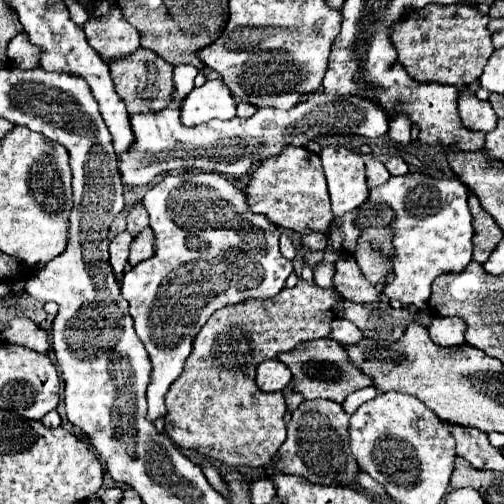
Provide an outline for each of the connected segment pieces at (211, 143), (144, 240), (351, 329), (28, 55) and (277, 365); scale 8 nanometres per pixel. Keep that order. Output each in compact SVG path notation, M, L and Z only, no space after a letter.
M314 92L312 96L308 96L306 102L300 102L296 104L296 108L290 110L264 108L248 120L236 116L228 122L212 120L210 124L194 128L182 126L180 110L174 110L178 110L178 104L172 104L172 108L166 108L158 114L136 114L130 118L134 144L118 160L122 184L130 188L146 186L158 174L190 168L242 178L254 164L260 164L270 156L280 156L280 152L288 144L306 146L308 142L326 134L356 134L374 140L384 138L384 134L388 132L388 116L384 116L384 112L376 108L376 104L368 104L368 100L360 100L360 96L342 98L324 96L322 92Z
M146 228L130 244L130 260L128 260L130 266L136 266L138 262L152 256L152 248L154 248L154 236L152 236L152 230Z
M332 320L332 324L330 324L330 328L332 328L332 332L330 332L330 338L334 340L334 342L338 342L340 346L352 346L352 344L358 344L362 338L364 338L364 334L362 334L362 330L358 330L352 322L348 322L348 320Z
M24 32L8 44L8 58L16 68L36 68L36 52L32 52L32 46L28 44L28 36L24 36Z
M266 360L256 370L256 382L264 392L278 392L290 384L290 370L280 360Z

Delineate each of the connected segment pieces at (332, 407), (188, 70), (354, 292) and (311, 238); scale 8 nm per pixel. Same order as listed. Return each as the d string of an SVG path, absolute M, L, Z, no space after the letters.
M306 400L292 414L288 422L288 438L278 450L276 470L284 474L296 474L314 484L340 484L352 486L358 472L358 464L350 454L348 444L348 420L350 416L338 402L332 400Z
M182 64L174 68L174 84L176 84L176 102L182 100L192 88L194 88L194 78L198 70L192 64Z
M344 256L336 262L334 288L340 292L344 300L350 300L350 302L378 302L380 300L376 286L370 284L362 276L352 256Z
M318 232L302 236L302 244L308 244L308 248L316 248L316 250L326 250L326 246L328 246L326 236L318 234Z

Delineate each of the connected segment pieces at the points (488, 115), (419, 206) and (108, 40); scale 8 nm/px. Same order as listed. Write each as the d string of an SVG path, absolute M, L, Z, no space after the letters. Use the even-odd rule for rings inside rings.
M468 88L460 90L458 98L458 112L462 122L472 128L472 130L482 130L482 132L492 132L496 128L496 114L490 106L490 102L478 100L474 94L470 94Z
M420 172L392 176L384 186L372 190L368 202L372 208L384 204L396 216L392 228L392 280L382 294L388 300L428 308L430 286L436 276L462 272L472 260L472 216L468 210L468 188L458 178L432 178ZM408 196L408 204L406 204Z
M114 6L108 18L90 18L84 26L90 46L106 60L130 56L140 48L140 34L122 16L120 8Z

